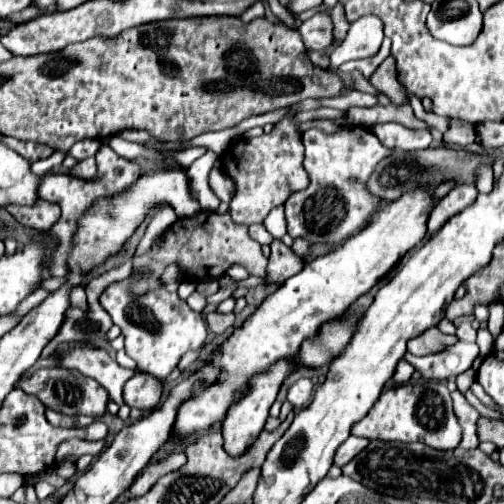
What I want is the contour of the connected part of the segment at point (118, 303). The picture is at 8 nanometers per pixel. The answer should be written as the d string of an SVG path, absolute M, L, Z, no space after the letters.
M129 276L121 282L109 284L99 302L111 316L113 324L117 324L125 336L125 352L137 362L137 370L149 372L157 378L167 378L171 370L177 366L181 356L189 350L199 350L207 340L207 320L203 314L193 312L185 300L179 298L177 292L167 292L163 288L147 290L145 294L133 294L131 282L135 278Z

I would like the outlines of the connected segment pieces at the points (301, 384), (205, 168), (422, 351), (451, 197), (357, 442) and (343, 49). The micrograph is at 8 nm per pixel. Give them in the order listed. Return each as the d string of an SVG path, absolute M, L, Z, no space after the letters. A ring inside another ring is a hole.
M301 378L301 380L297 380L297 382L289 388L287 400L289 400L295 408L303 408L303 406L309 402L311 392L313 392L313 382L311 382L309 378Z
M207 150L207 154L203 154L199 160L195 160L187 168L189 186L191 186L195 200L201 204L203 210L211 210L211 212L215 212L221 204L221 200L217 198L217 194L213 192L213 188L209 184L209 172L213 168L215 158L217 158L217 154L213 150Z
M429 328L423 334L419 334L419 338L411 338L411 342L407 342L407 350L415 356L425 356L425 354L437 354L445 346L449 344L453 346L455 342L457 336L447 336L439 328Z
M461 184L461 186L455 186L443 200L439 200L435 204L435 208L431 210L429 214L429 220L427 220L427 230L429 234L433 236L435 232L439 232L443 228L443 224L459 214L461 210L465 210L467 206L471 206L477 198L477 188L473 184Z
M349 436L339 448L337 448L337 452L335 452L335 458L333 458L333 464L335 466L345 466L347 462L351 462L365 446L369 444L369 440L365 440L365 438L357 438L357 436Z
M363 16L355 20L347 38L329 56L329 72L337 70L347 60L361 60L375 56L383 42L383 22L377 16Z

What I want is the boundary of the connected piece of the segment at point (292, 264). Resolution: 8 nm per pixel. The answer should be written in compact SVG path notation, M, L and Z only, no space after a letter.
M279 238L271 242L271 256L267 266L267 282L269 284L283 284L287 278L301 272L305 266L305 260L293 254L289 246L285 246Z

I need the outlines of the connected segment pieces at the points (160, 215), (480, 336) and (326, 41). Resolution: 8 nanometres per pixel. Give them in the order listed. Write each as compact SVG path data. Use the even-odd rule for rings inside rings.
M167 206L162 209L164 210L159 210L148 223L145 235L136 249L137 255L142 255L148 251L154 239L167 231L178 220L175 211L171 207Z
M489 328L477 330L477 346L481 350L481 356L487 356L493 350L493 334L489 332Z
M315 14L307 22L303 22L297 30L305 46L307 46L307 39L311 48L325 48L333 42L333 22L329 14Z

